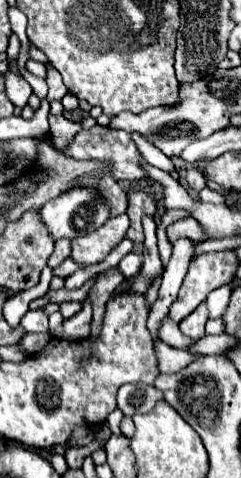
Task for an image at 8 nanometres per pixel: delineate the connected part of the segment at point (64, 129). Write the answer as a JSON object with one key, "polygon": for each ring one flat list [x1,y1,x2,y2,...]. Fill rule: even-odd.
{"polygon":[[49,115,49,137,51,137,51,143,55,145,55,149,67,147,79,131,83,131,83,127,79,123,73,123,73,121,65,119,63,115,59,115,59,117]]}

